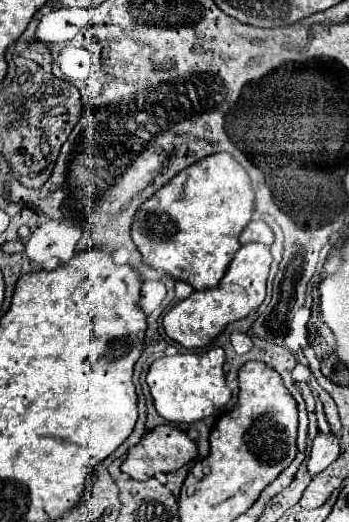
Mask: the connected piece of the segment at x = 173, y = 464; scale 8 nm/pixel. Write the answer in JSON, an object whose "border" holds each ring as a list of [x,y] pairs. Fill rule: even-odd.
{"border":[[[158,425],[154,427],[152,431],[148,431],[138,445],[134,445],[126,459],[122,461],[120,469],[124,473],[128,473],[132,479],[138,479],[138,481],[144,481],[144,479],[150,479],[154,477],[154,473],[170,473],[170,471],[176,471],[180,469],[182,465],[190,463],[194,457],[198,455],[198,449],[196,449],[196,443],[184,433],[180,431],[178,427],[174,425]]]}

